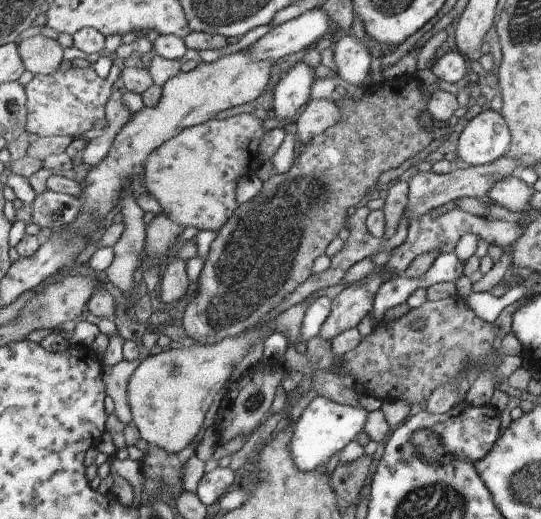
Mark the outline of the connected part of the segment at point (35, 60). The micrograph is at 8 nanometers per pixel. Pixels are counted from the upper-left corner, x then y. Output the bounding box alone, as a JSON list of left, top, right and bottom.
[16,34,63,75]

